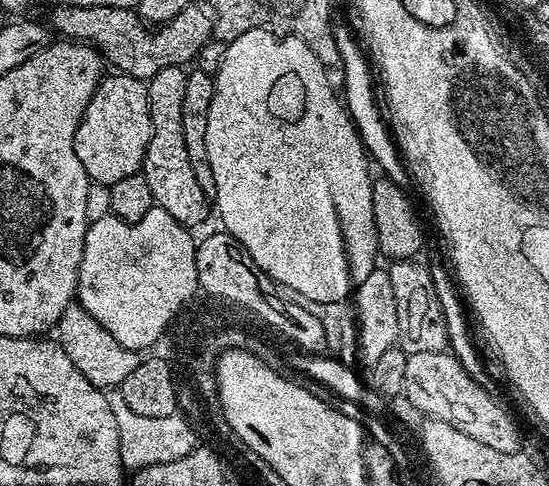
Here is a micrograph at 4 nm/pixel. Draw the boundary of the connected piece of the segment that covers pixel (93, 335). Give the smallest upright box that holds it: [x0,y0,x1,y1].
[54,303,138,391]

